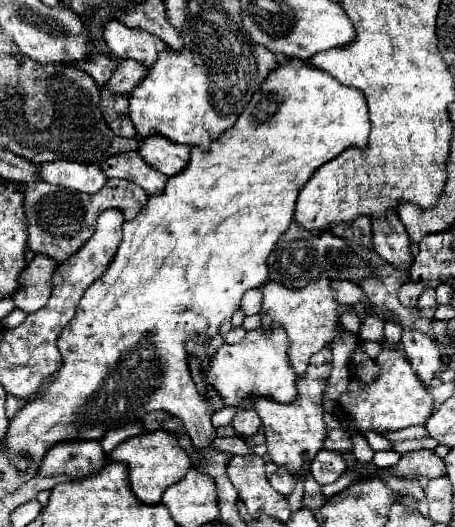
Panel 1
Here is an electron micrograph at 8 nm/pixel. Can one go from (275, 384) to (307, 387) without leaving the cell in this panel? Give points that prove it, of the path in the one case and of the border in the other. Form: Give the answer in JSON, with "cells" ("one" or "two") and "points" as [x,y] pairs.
{"cells":"two","points":[[255,403],[260,398],[265,397],[269,397],[271,401],[279,402],[279,405],[290,405],[292,402],[297,401],[297,377]]}

